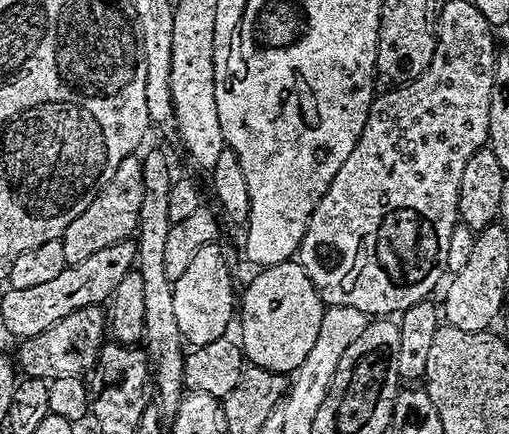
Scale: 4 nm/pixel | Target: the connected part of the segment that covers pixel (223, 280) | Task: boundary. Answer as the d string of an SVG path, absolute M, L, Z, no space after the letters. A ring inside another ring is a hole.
M213 243L198 247L194 259L186 263L186 271L182 271L182 275L172 283L178 331L192 347L214 343L214 339L225 336L238 309L238 287L236 289L232 283L232 269L218 246Z

